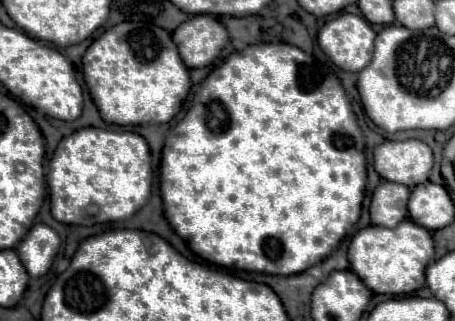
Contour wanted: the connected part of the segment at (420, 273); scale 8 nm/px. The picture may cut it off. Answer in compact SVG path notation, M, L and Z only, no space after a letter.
M404 219L394 229L370 225L358 231L348 247L350 269L370 287L382 295L410 295L418 291L426 279L426 265L434 259L434 241L430 231L418 227L414 221Z

